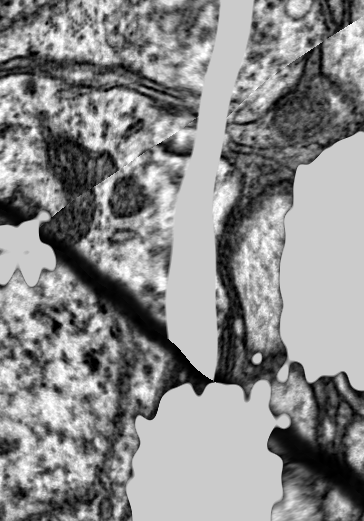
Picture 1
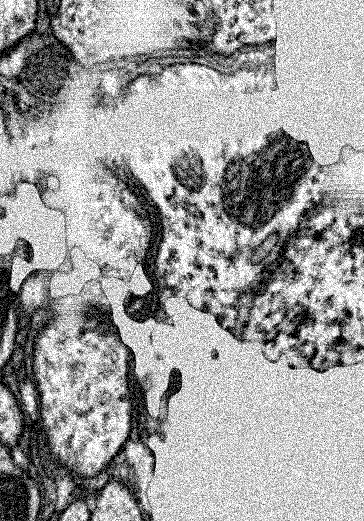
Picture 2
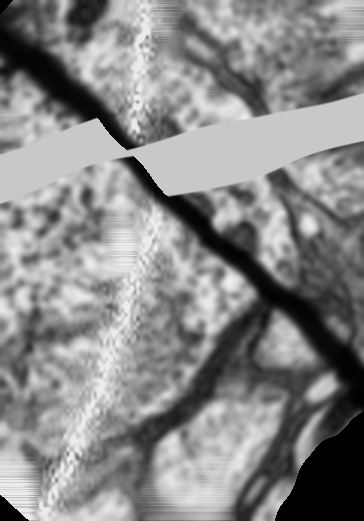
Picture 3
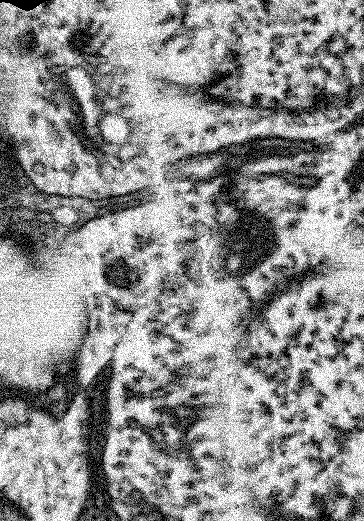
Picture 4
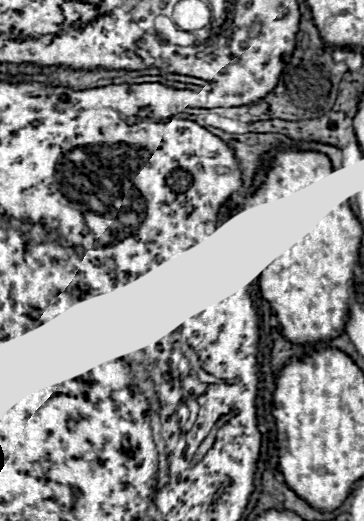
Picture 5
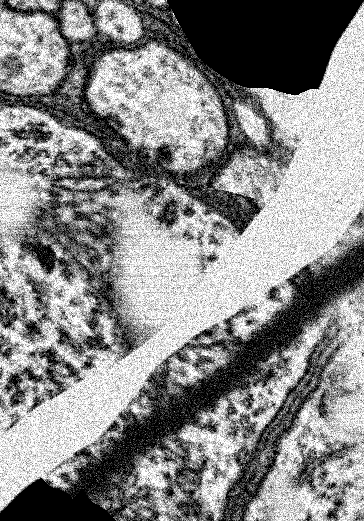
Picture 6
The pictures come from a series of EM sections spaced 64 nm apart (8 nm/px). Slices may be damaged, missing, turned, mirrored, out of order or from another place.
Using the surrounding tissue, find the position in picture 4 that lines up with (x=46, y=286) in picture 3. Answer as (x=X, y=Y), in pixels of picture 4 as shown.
(x=264, y=442)

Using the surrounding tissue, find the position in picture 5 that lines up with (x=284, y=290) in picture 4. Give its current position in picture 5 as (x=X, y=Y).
(x=60, y=232)

